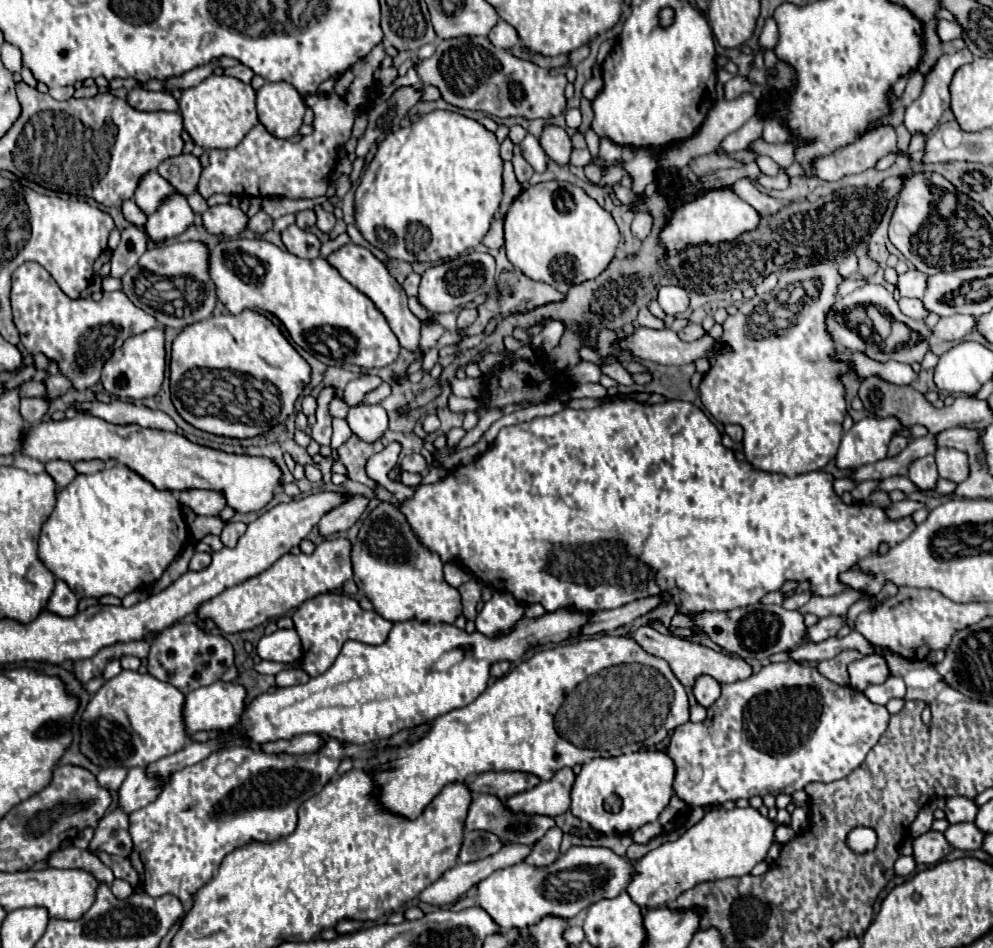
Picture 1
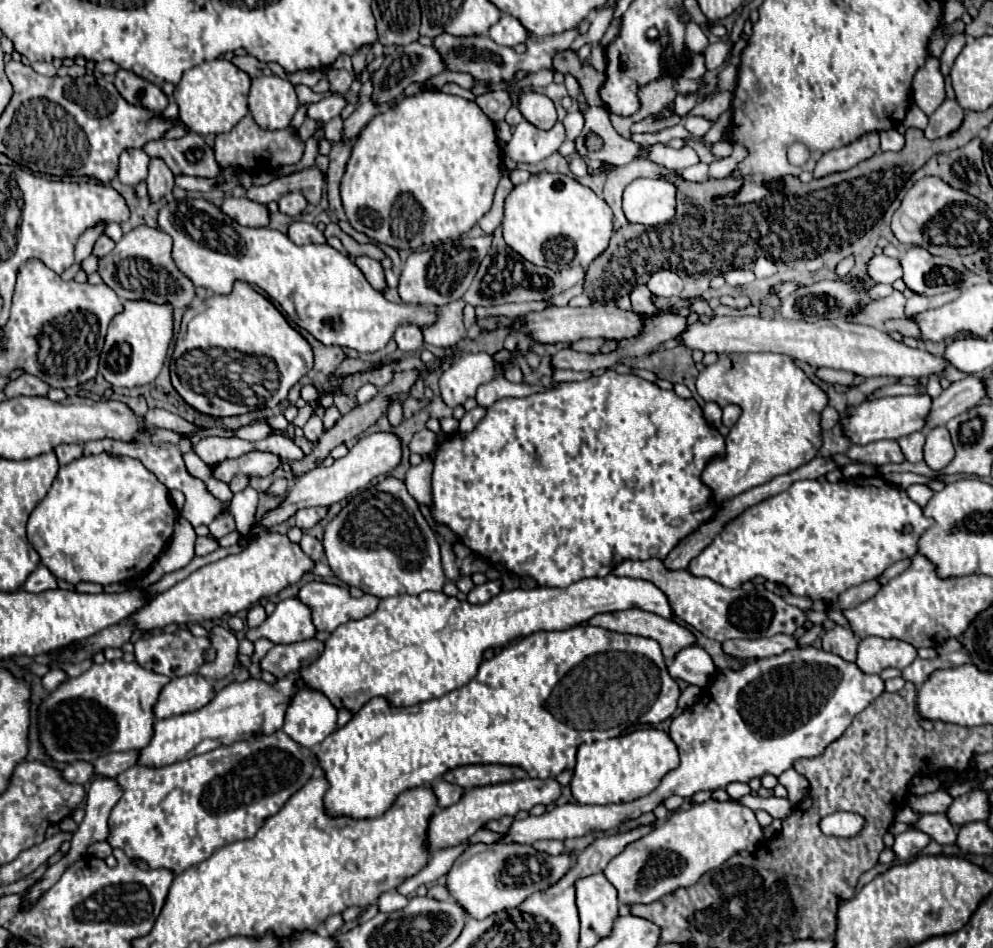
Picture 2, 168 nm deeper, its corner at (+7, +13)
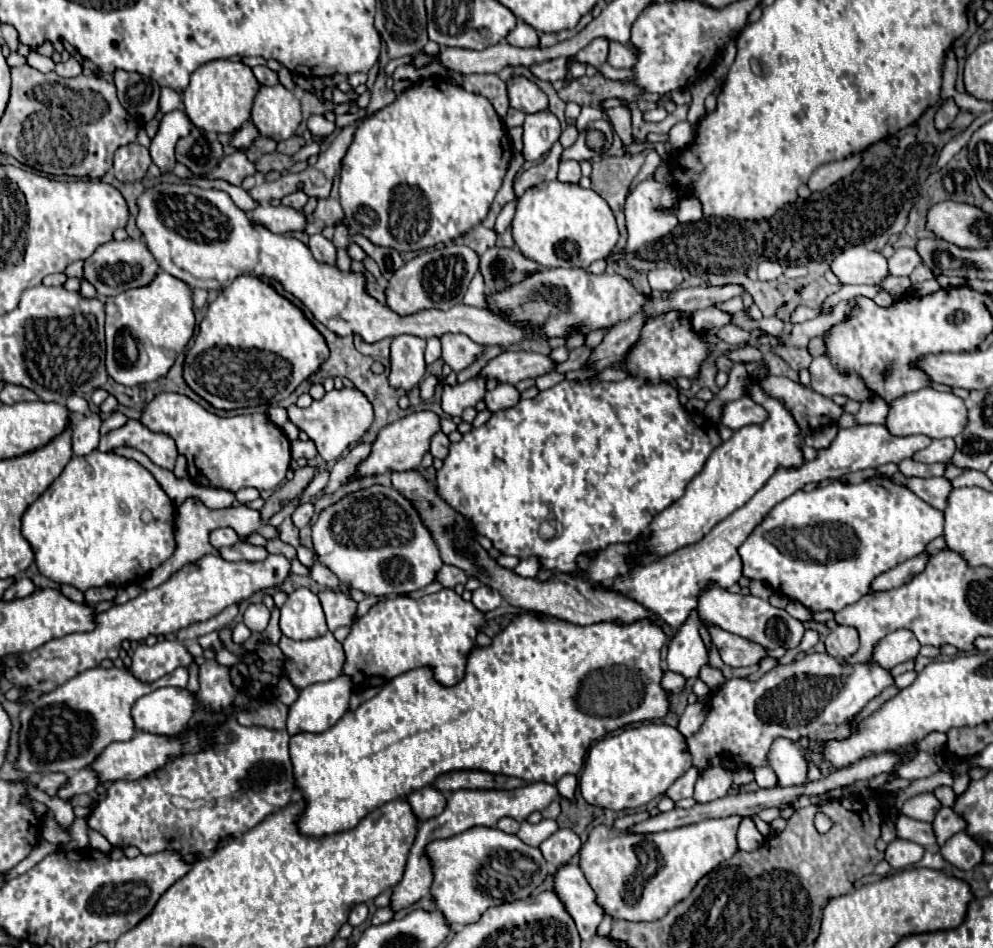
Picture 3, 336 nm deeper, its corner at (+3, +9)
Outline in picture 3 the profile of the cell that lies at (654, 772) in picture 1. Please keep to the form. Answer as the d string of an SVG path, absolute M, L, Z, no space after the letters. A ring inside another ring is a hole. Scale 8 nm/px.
M647 723L599 739L589 749L579 787L591 805L613 811L637 809L663 795L689 767L691 759L689 751L685 751L685 737L667 723Z

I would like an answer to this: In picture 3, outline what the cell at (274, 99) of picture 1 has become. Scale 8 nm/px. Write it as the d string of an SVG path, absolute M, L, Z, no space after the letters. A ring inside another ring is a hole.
M283 85L261 87L253 103L251 121L259 135L285 141L297 131L301 123L299 99Z

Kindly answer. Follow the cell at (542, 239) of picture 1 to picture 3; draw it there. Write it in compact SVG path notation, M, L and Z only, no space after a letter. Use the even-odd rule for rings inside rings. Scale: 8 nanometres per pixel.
M549 181L535 185L517 199L515 219L511 223L513 239L525 257L543 267L583 267L611 253L619 239L615 215L609 203L593 189Z

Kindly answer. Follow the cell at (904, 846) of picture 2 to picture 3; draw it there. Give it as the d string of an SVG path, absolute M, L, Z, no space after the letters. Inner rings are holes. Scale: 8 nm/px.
M895 839L885 849L885 861L895 871L903 871L911 865L915 865L923 857L923 847L917 843L909 843L903 839Z

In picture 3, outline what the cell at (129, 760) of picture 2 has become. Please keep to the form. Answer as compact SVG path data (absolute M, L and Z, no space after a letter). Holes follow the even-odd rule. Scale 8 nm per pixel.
M81 769L81 771L75 771L73 775L69 775L69 783L65 783L65 787L61 787L61 791L57 791L57 797L63 801L71 801L77 795L95 791L97 785L99 785L97 775L91 769Z

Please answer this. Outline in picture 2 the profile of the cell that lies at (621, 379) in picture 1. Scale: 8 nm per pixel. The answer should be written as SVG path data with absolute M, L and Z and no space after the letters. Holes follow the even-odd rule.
M579 339L577 343L571 345L575 351L585 351L585 353L601 353L601 347L603 347L603 341L601 339Z

